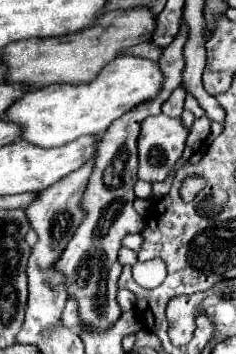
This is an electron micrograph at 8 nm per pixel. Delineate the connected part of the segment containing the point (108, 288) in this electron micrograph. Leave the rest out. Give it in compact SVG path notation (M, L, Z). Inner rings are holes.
M182 25L178 37L164 49L158 61L166 75L166 87L162 89L158 99L134 107L132 111L116 119L108 127L108 131L102 135L102 141L98 145L98 155L94 159L94 169L92 169L90 181L82 197L82 211L86 213L86 217L82 219L78 231L70 239L68 247L64 249L64 255L56 263L56 269L60 269L66 275L68 293L72 297L78 297L80 321L90 327L108 329L122 315L122 309L116 301L118 277L122 269L122 265L118 263L120 241L126 233L144 229L144 219L132 207L132 201L136 199L134 183L138 181L136 179L136 171L138 171L136 139L140 135L140 123L150 115L160 115L160 105L170 97L172 89L176 89L182 83L184 41L186 41L186 27Z

